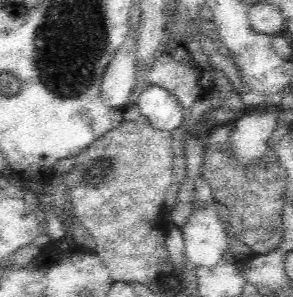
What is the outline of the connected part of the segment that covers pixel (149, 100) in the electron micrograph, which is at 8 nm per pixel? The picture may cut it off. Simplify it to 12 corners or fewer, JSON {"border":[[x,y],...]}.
{"border":[[148,85],[136,103],[142,119],[158,130],[185,120],[181,103]]}

